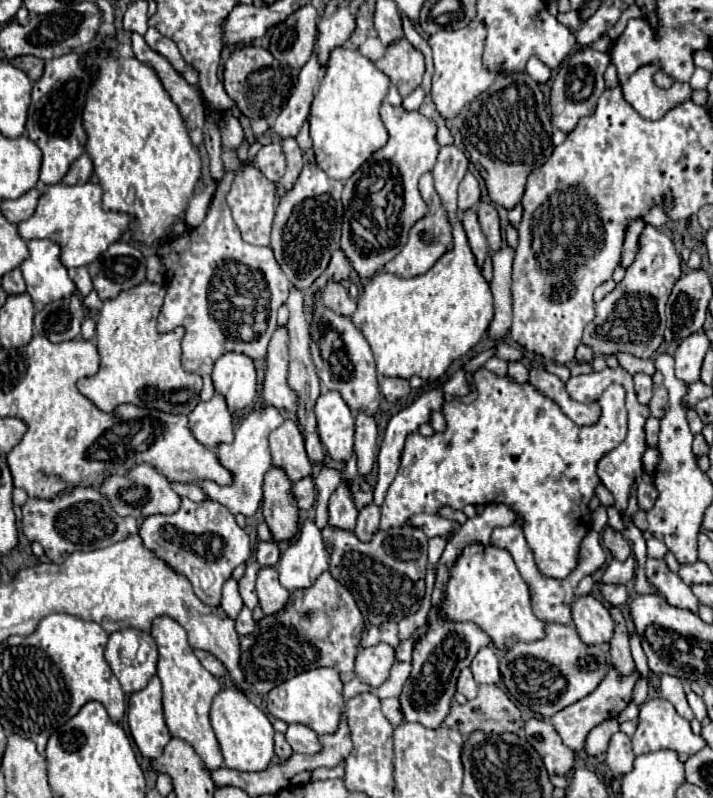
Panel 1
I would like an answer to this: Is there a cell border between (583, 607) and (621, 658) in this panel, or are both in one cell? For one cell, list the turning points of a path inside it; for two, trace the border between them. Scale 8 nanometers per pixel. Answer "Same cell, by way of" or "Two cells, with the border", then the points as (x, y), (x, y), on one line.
Two cells, with the border (609, 606), (610, 614), (612, 615), (612, 618), (615, 622), (614, 635), (609, 643)

